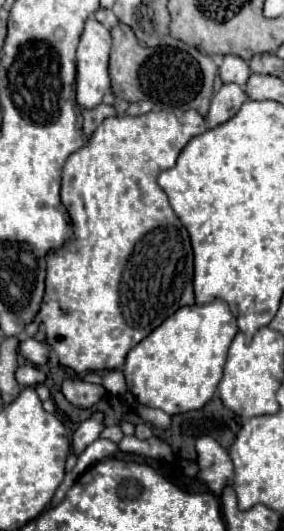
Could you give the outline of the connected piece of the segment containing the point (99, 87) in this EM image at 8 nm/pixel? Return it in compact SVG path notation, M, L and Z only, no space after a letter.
M87 19L76 55L76 102L91 109L109 89L107 61L111 51L111 33L97 19Z

